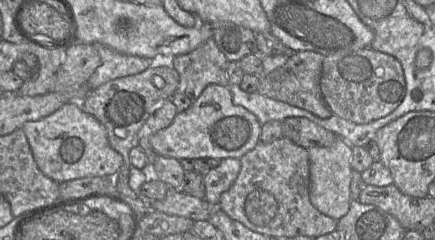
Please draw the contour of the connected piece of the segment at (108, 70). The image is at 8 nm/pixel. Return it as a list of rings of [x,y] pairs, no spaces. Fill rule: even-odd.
[[[100,43],[93,45],[99,54],[100,66],[87,81],[89,92],[108,81],[138,74],[153,65],[152,59],[121,54]]]

